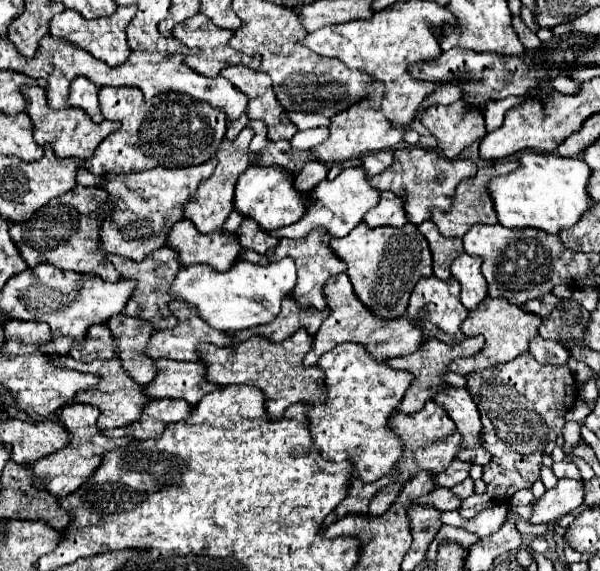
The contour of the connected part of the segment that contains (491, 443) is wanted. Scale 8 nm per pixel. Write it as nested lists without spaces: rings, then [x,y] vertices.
[[[531,353],[519,355],[519,359],[513,359],[511,363],[487,369],[487,371],[473,371],[467,375],[467,389],[473,395],[481,421],[483,421],[483,445],[491,451],[493,459],[483,467],[483,481],[487,483],[487,495],[495,503],[507,501],[515,491],[531,487],[539,479],[541,471],[541,457],[545,451],[545,445],[559,437],[563,433],[565,425],[565,413],[571,409],[571,405],[577,399],[577,383],[571,375],[567,365],[541,365],[533,359]]]

